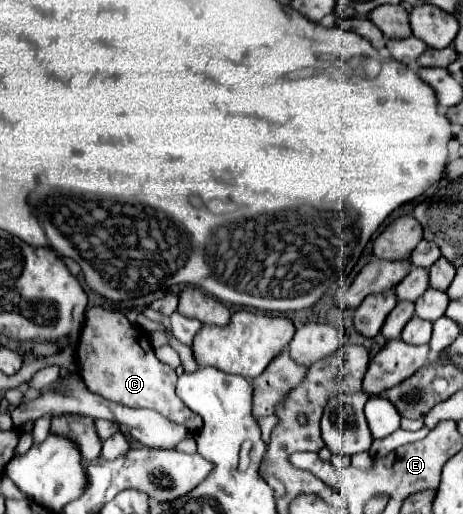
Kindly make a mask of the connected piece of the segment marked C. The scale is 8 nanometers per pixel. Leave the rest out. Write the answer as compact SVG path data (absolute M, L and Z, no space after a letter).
M91 307L91 311L87 309L85 325L77 345L77 361L81 379L91 389L91 393L127 407L155 409L169 421L175 421L191 431L199 431L203 427L201 417L193 413L175 393L177 373L155 357L147 333L141 327L129 323L123 313L107 311L103 307Z

